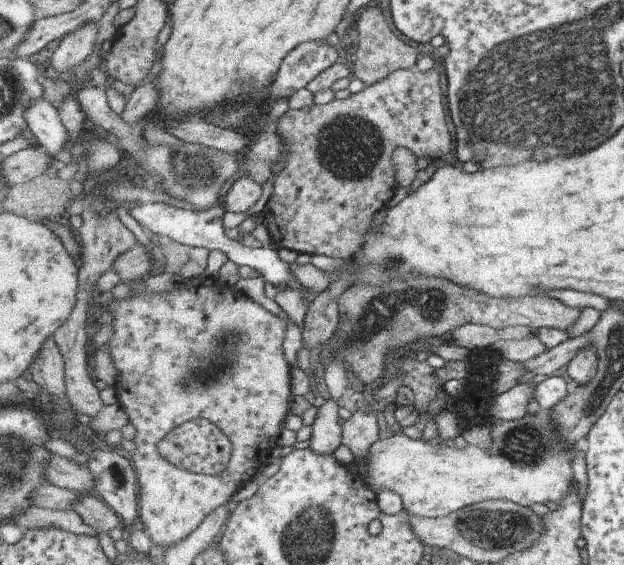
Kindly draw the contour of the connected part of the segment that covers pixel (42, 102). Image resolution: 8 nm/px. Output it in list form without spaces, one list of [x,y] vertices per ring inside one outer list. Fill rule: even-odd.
[[[35,98],[25,112],[30,128],[49,153],[59,155],[69,139],[69,131],[63,125],[58,106],[47,98]]]

